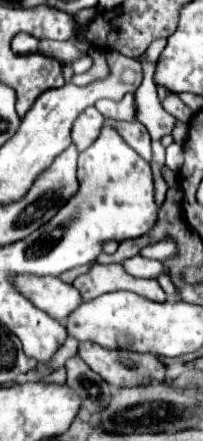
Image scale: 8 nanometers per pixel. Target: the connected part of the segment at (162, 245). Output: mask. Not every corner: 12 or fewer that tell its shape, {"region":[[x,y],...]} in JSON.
{"region":[[171,240],[151,244],[141,256],[151,260],[167,260],[175,254]]}

